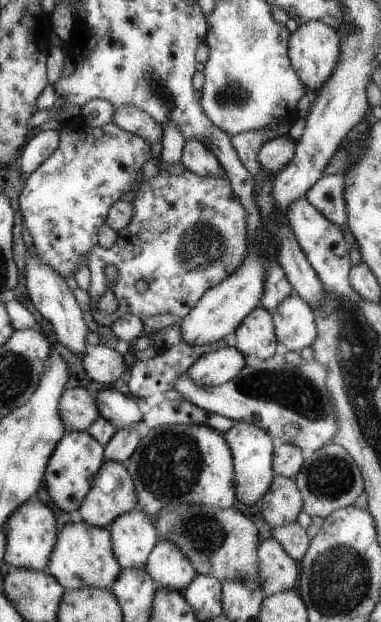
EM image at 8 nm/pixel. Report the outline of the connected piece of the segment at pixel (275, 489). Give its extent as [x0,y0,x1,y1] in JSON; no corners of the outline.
[262,477,303,528]

